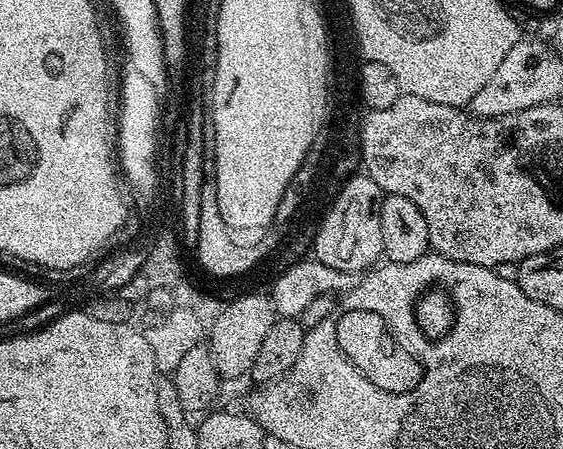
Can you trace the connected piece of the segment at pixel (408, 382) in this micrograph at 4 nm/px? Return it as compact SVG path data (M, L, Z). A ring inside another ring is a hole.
M343 309L340 314L335 317L337 343L369 384L386 393L408 393L418 387L423 362L392 333L385 318L368 309Z

